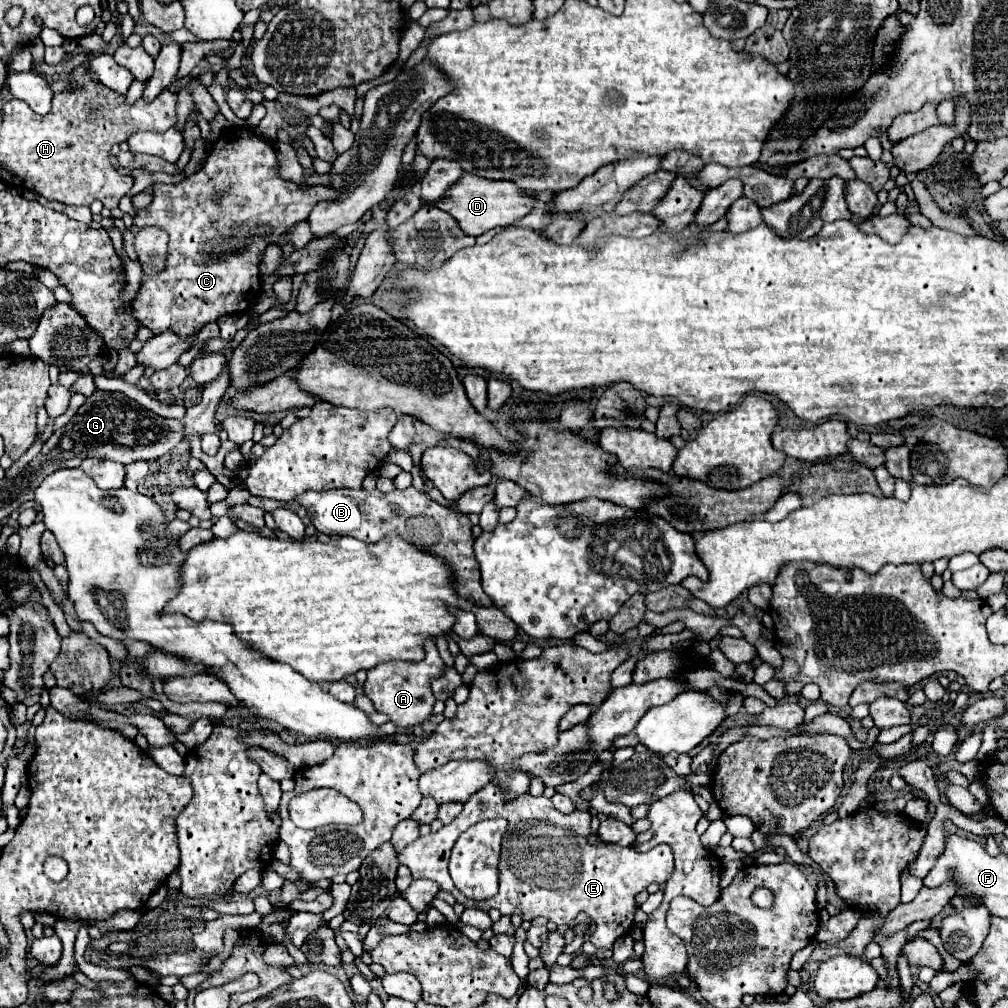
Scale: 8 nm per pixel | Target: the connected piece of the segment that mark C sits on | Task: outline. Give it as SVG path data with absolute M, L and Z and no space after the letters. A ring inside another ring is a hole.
M232 129L214 141L204 165L194 175L176 185L152 185L154 201L146 209L136 209L132 229L122 233L124 249L134 261L136 253L130 251L134 231L156 225L170 235L166 269L142 281L134 299L132 315L144 327L156 335L170 329L186 339L220 315L240 313L238 301L258 295L258 265L266 247L276 243L290 225L308 219L318 201L340 195L324 185L300 189L276 175L276 163L276 151L268 141L250 129Z

